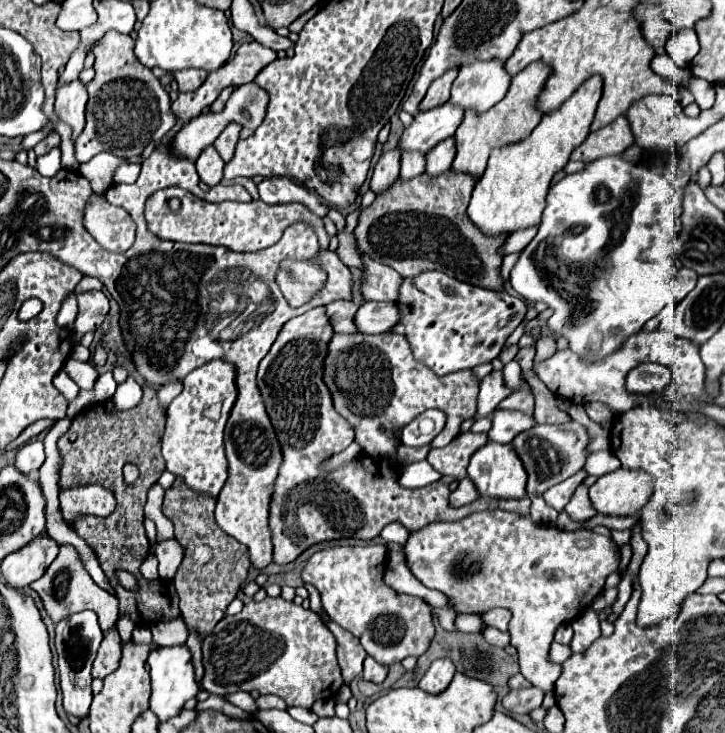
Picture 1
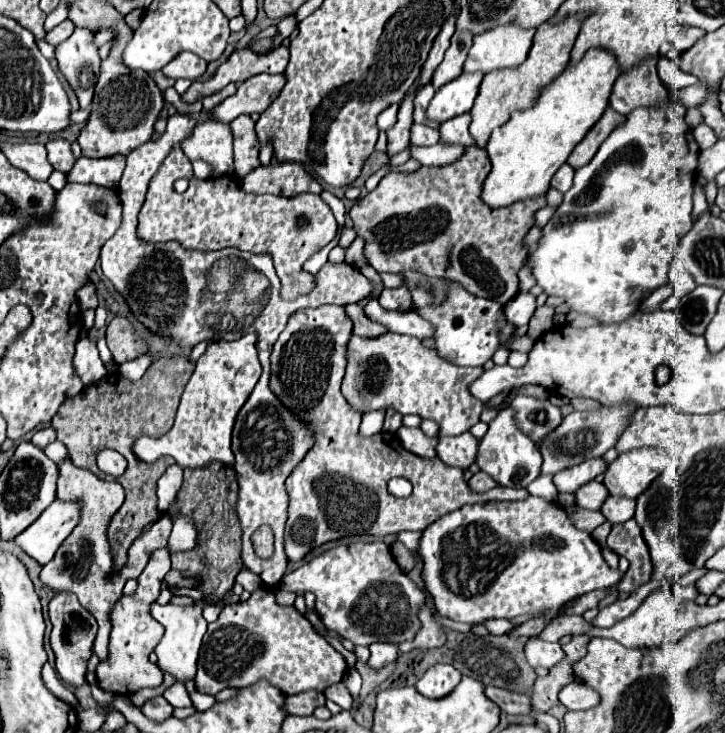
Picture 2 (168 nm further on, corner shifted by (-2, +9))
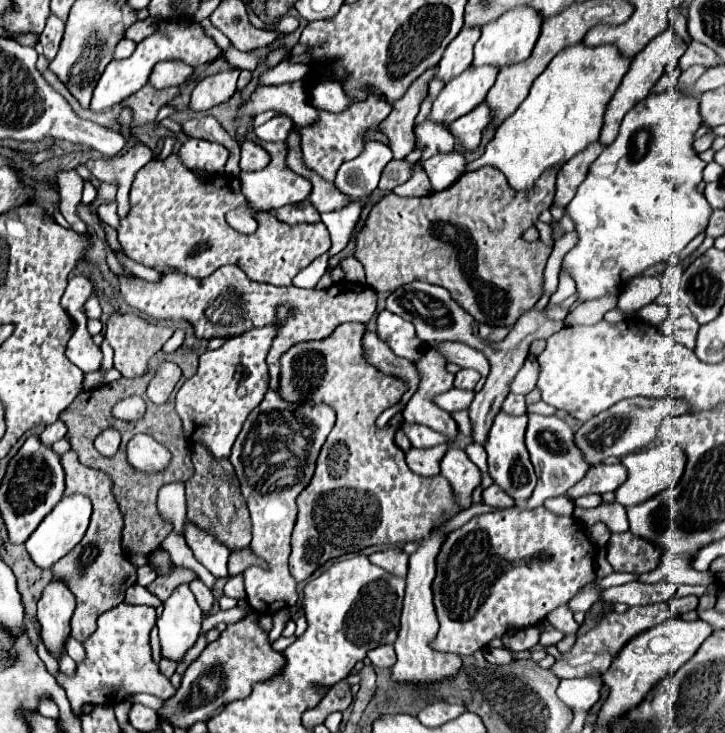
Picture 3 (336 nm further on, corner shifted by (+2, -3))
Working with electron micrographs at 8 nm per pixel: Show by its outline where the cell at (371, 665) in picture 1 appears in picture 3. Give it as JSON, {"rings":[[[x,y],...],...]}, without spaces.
{"rings":[[[391,644],[371,650],[371,652],[367,654],[367,658],[371,660],[371,664],[373,664],[375,668],[391,668],[391,666],[395,664],[395,660],[397,660],[397,658],[395,658],[395,650],[393,650]]]}

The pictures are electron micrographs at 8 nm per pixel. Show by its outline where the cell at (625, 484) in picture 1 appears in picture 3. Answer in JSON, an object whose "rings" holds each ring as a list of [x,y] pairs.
{"rings":[[[659,444],[621,458],[621,464],[627,468],[627,480],[615,490],[615,500],[623,506],[635,506],[679,482],[681,472],[685,468],[685,454],[677,446]]]}

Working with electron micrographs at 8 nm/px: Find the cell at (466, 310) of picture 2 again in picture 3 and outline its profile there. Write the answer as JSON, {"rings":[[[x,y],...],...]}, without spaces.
{"rings":[[[459,368],[459,372],[455,374],[455,388],[463,388],[463,390],[473,390],[475,384],[479,382],[479,374],[471,368]]]}

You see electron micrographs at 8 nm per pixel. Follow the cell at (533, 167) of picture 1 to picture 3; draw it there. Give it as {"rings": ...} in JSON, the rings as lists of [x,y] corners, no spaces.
{"rings":[[[575,44],[561,54],[557,54],[549,66],[543,70],[543,74],[537,76],[537,80],[531,86],[529,96],[523,100],[523,104],[495,130],[495,138],[487,144],[481,158],[469,162],[465,172],[471,172],[481,166],[493,166],[497,168],[509,182],[509,186],[517,192],[529,192],[535,188],[535,182],[541,178],[543,172],[557,168],[571,160],[577,152],[587,148],[591,142],[599,138],[601,126],[603,126],[603,114],[605,106],[611,100],[613,92],[621,84],[623,74],[627,72],[631,64],[631,58],[623,58],[617,48],[613,46],[597,46],[597,48],[585,48],[583,44]]]}

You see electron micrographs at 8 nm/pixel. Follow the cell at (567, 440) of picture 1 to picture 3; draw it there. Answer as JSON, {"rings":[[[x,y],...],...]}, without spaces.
{"rings":[[[625,398],[611,408],[599,412],[591,420],[583,422],[583,426],[575,432],[575,444],[583,452],[583,458],[587,464],[601,464],[609,456],[627,456],[635,450],[641,450],[649,446],[653,440],[661,420],[669,416],[679,416],[687,414],[689,408],[681,404],[681,400],[651,400],[651,398]]]}

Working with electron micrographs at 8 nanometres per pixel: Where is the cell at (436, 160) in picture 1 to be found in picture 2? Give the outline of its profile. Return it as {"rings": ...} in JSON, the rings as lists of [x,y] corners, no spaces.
{"rings":[[[463,114],[463,116],[455,116],[453,120],[447,120],[445,124],[441,124],[439,132],[441,132],[441,140],[445,144],[461,144],[461,146],[473,146],[475,140],[469,134],[469,122],[471,122],[471,114]]]}

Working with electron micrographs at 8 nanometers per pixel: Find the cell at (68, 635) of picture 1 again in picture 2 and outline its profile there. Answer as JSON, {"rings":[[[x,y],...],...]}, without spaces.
{"rings":[[[55,592],[53,600],[49,602],[49,620],[51,620],[51,650],[55,652],[57,672],[65,684],[71,686],[83,686],[85,684],[85,672],[87,672],[87,660],[93,650],[93,640],[97,632],[95,618],[79,604],[77,596],[71,592]]]}

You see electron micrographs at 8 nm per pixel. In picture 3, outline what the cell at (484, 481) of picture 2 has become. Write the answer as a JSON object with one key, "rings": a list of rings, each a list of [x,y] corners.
{"rings":[[[491,484],[489,488],[483,490],[483,504],[487,506],[497,506],[497,508],[511,508],[515,502],[511,496],[507,496],[497,484]]]}

